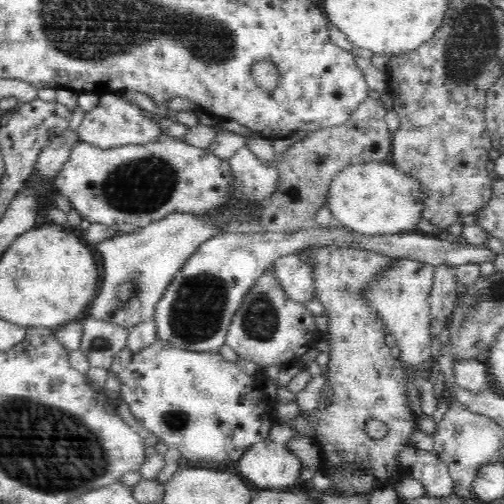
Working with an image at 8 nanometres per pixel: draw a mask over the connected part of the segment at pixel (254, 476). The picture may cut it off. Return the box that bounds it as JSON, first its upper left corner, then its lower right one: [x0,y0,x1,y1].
[234,439,303,490]

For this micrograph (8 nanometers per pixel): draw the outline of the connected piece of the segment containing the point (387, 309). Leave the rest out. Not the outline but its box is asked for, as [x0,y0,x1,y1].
[364,259,435,418]

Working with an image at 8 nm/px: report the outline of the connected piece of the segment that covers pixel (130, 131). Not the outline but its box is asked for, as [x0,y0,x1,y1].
[76,92,161,149]

